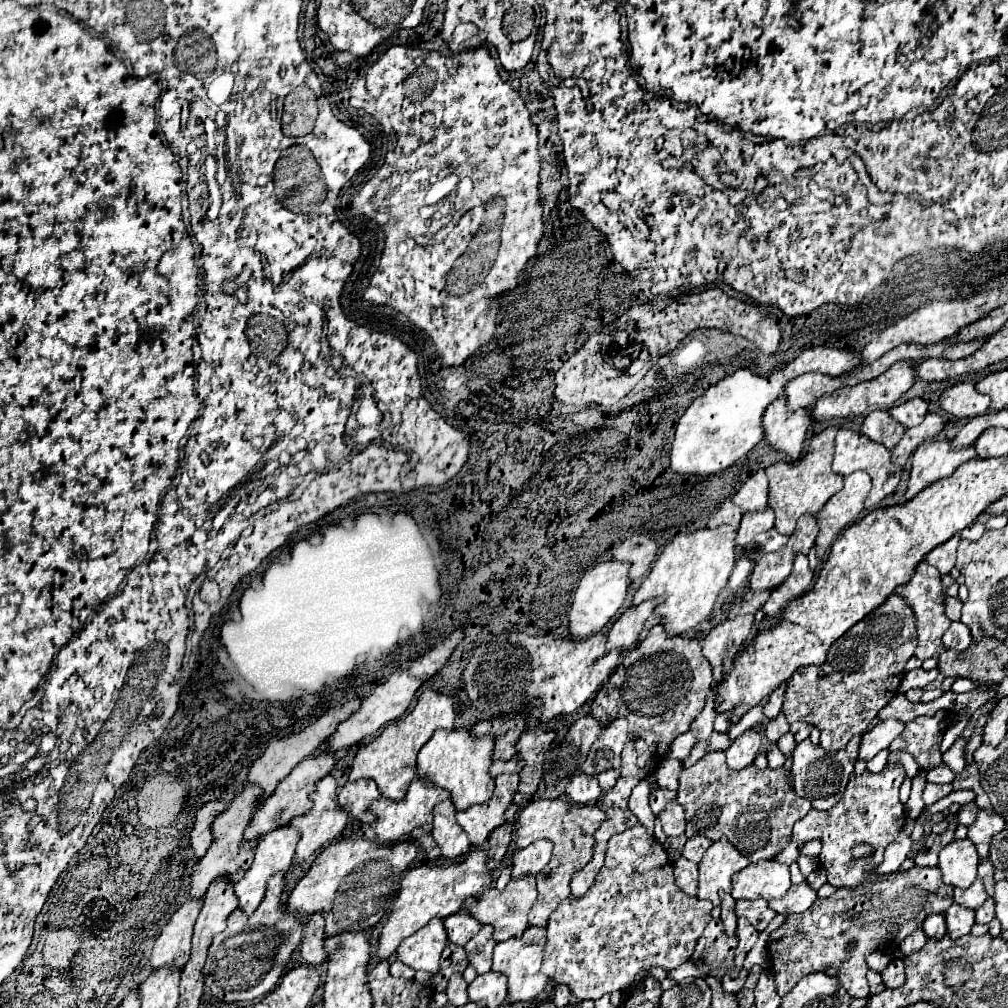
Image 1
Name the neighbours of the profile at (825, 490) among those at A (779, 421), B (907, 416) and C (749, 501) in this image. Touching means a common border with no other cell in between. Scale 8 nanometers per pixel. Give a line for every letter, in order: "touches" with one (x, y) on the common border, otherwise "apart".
A: touches (795, 458)
B: apart
C: touches (768, 487)

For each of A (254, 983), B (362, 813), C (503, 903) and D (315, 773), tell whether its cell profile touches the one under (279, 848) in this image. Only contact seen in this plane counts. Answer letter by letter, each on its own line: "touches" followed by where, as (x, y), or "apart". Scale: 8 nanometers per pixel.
A: touches (262, 897)
B: apart
C: apart
D: touches (273, 830)

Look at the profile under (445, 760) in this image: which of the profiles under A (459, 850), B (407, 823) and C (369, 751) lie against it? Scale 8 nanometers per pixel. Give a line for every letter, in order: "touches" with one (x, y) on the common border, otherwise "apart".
A: touches (453, 804)
B: touches (434, 784)
C: touches (426, 742)

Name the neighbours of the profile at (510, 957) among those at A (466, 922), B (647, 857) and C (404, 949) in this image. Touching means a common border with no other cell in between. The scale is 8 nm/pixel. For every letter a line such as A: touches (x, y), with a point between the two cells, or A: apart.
A: apart
B: touches (542, 957)
C: apart

